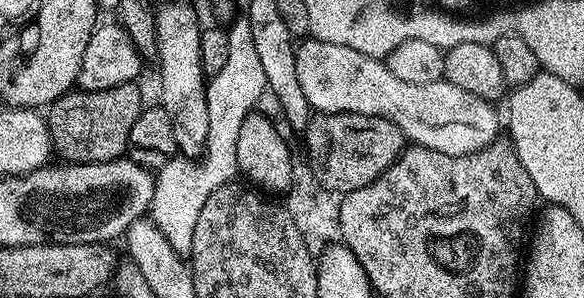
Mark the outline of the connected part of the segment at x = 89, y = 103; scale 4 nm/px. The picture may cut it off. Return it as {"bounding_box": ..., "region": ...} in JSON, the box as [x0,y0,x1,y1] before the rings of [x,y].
{"bounding_box":[46,83,145,165],"region":[[[126,83],[117,85],[111,89],[99,91],[70,91],[62,95],[54,103],[50,104],[47,109],[46,122],[51,135],[51,143],[54,152],[61,155],[66,162],[81,163],[84,165],[98,165],[107,163],[109,160],[122,158],[125,149],[130,146],[132,127],[137,117],[140,116],[144,108],[145,101],[138,88],[139,85]]]}

